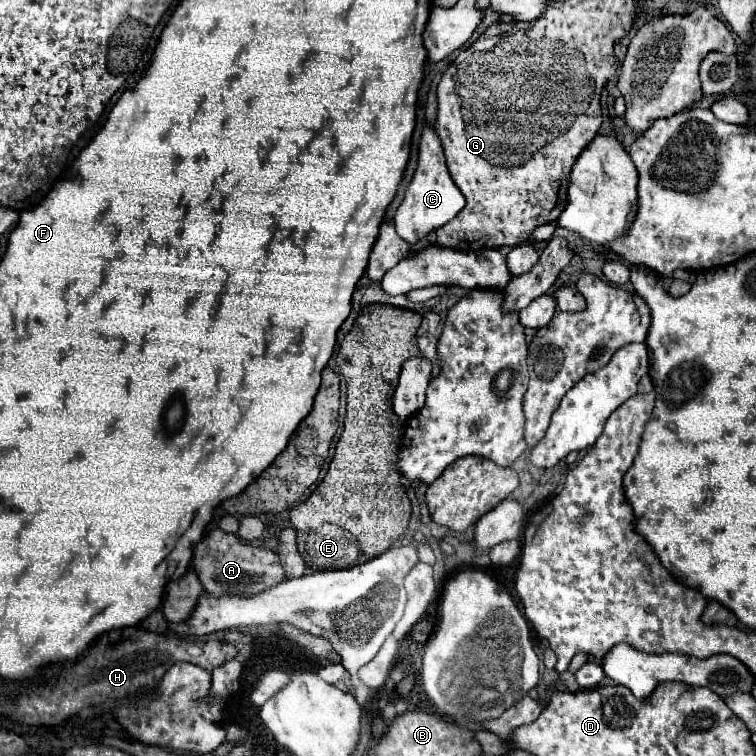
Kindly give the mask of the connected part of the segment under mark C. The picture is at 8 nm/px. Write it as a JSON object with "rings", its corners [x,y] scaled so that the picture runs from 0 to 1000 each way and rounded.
{"rings":[[[561,165],[556,192],[553,192],[553,221],[548,226],[545,239],[540,242],[532,269],[526,271],[524,284],[521,284],[524,308],[540,321],[550,321],[566,306],[574,306],[574,303],[590,298],[595,290],[601,290],[608,282],[608,276],[614,274],[614,269],[616,269],[614,258],[601,245],[601,239],[593,229],[587,194],[585,194],[585,187],[582,187],[574,165]]]}

